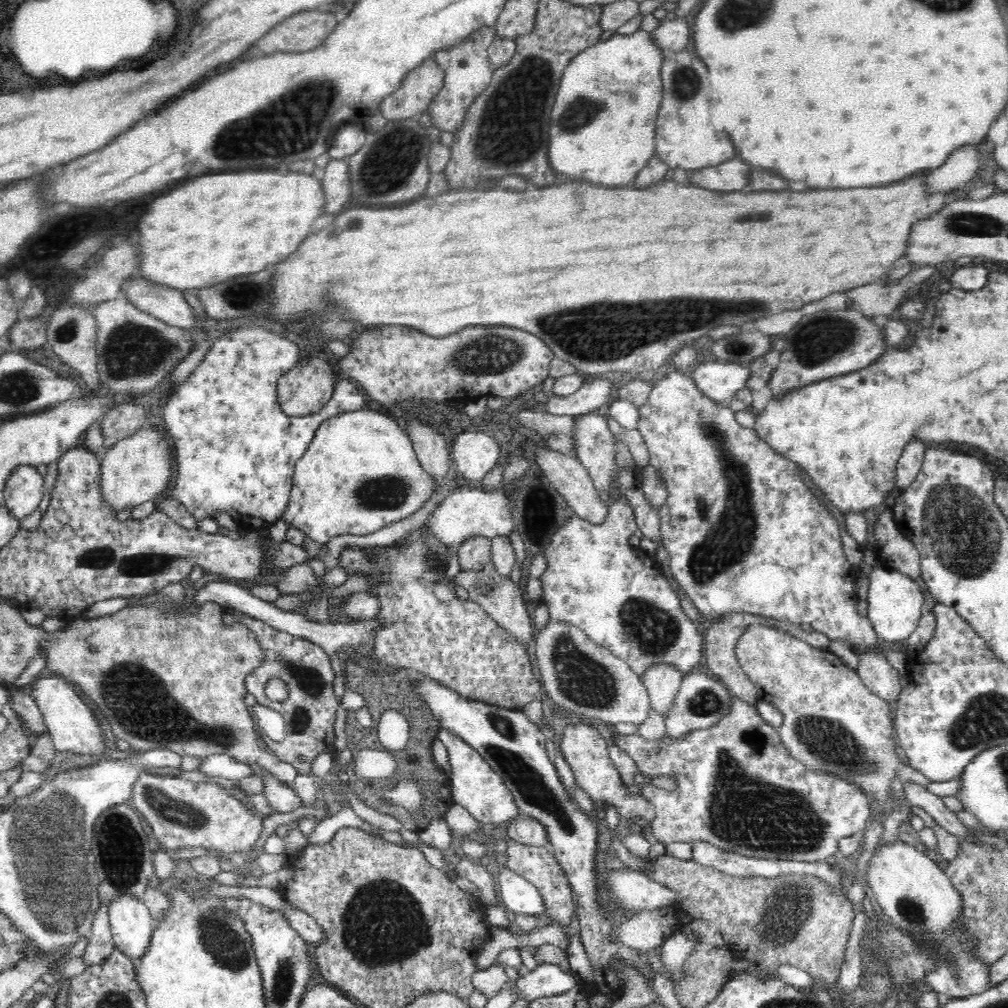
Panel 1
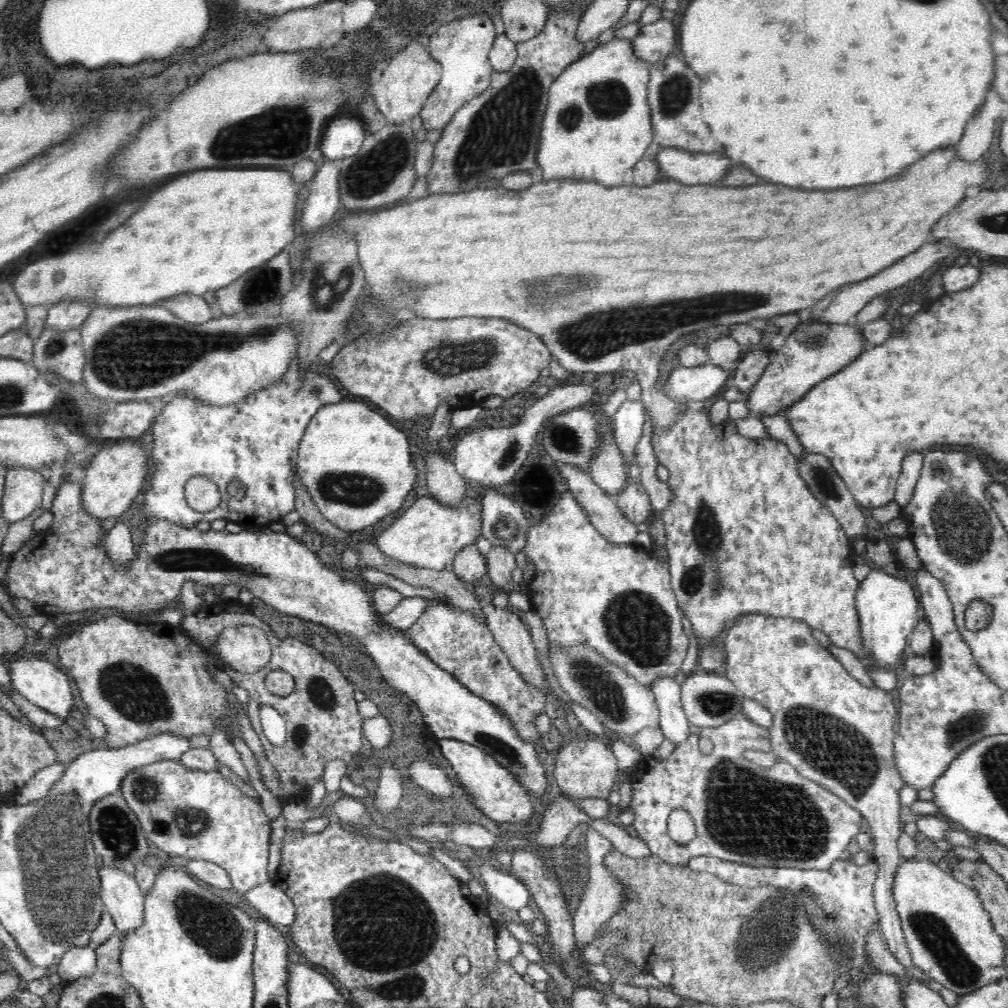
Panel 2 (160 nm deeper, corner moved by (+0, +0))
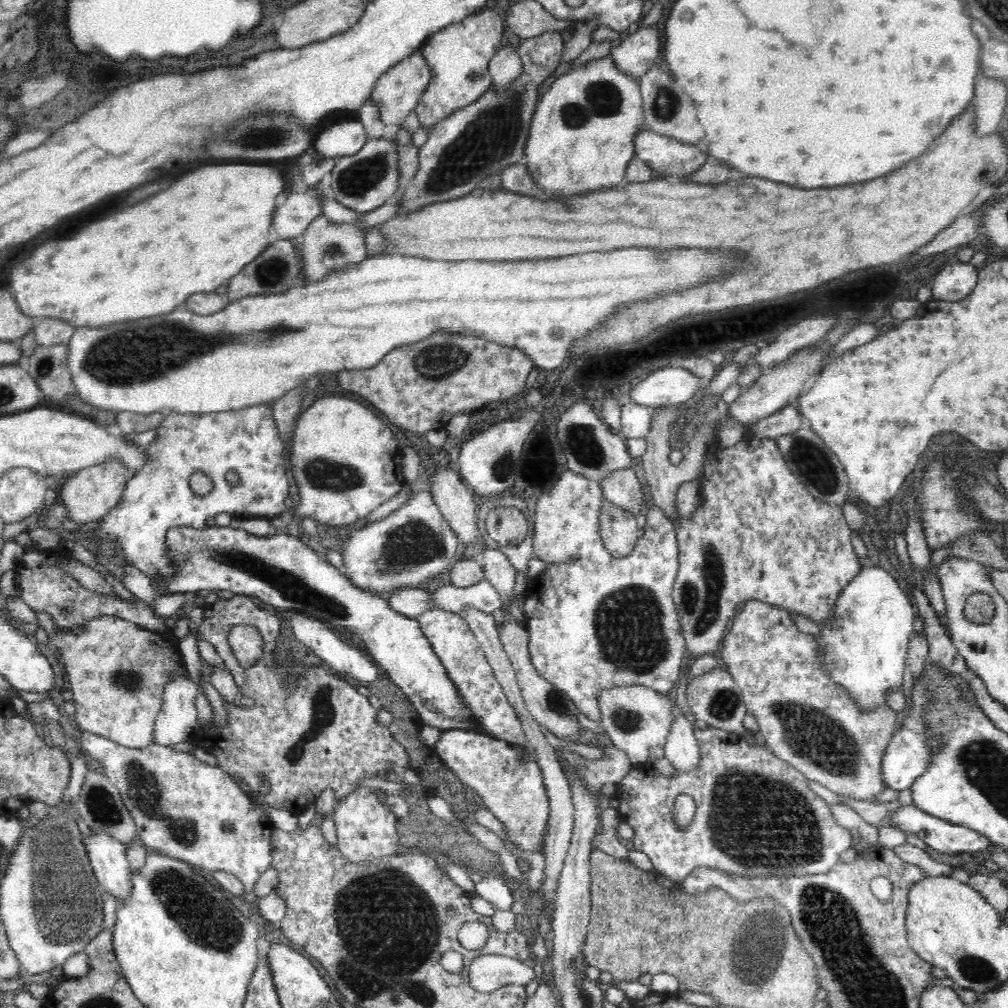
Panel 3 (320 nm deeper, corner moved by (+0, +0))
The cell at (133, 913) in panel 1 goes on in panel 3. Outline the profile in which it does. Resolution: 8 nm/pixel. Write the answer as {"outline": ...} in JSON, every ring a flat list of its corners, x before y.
{"outline":[[87,829,87,837,84,837,86,849,90,865,93,868,93,873,96,874,97,882,102,887,102,892,112,894,117,900,123,900,124,897,131,896,131,867,126,857,126,845,120,844,114,837,108,836,106,833,94,833]]}

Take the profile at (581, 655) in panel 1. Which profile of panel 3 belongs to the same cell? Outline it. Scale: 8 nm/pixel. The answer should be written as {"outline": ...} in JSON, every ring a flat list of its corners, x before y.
{"outline":[[614,686,596,694,600,703,601,725,610,736,613,745,628,754,632,764,646,763,652,746,663,746,675,717,672,697,645,686]]}

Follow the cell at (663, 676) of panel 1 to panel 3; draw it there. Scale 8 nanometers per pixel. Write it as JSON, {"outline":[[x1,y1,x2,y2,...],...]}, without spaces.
{"outline":[[672,699,675,720,670,726,670,734,663,744,666,760,677,772,692,772,700,762,700,747,695,737,695,727,684,717,684,713,675,706]]}

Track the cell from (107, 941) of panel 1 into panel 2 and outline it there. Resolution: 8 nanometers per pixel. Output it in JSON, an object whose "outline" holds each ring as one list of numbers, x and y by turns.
{"outline":[[94,946,76,947,69,954,64,953,57,964,57,974,63,983,72,982,78,978,88,978,96,970,97,956]]}

